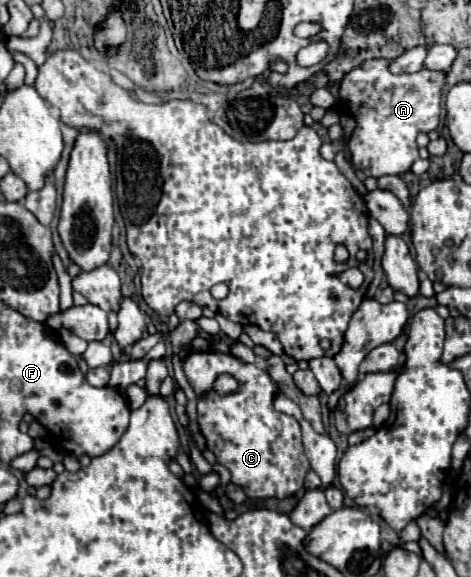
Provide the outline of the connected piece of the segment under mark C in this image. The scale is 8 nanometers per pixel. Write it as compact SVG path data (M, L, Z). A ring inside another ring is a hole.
M207 349L191 351L183 359L183 371L199 397L197 421L207 447L215 453L217 463L231 471L231 481L239 485L247 497L285 499L303 489L303 479L311 467L303 453L301 425L295 417L273 409L279 387L269 377L267 369L243 363L229 353L215 353L213 349ZM221 375L235 377L239 389L229 395L219 395L213 389L213 383Z

